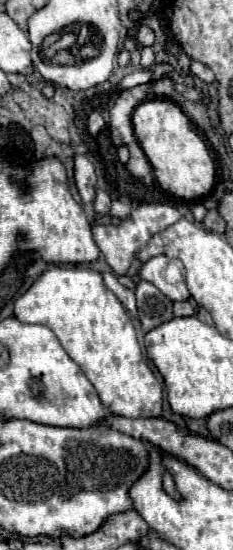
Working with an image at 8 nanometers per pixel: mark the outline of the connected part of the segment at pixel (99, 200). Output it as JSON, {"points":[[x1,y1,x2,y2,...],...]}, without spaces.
{"points":[[99,189,97,191,97,197,95,197,95,213,97,215,109,215,109,207,111,207,111,197,103,191,103,189]]}

